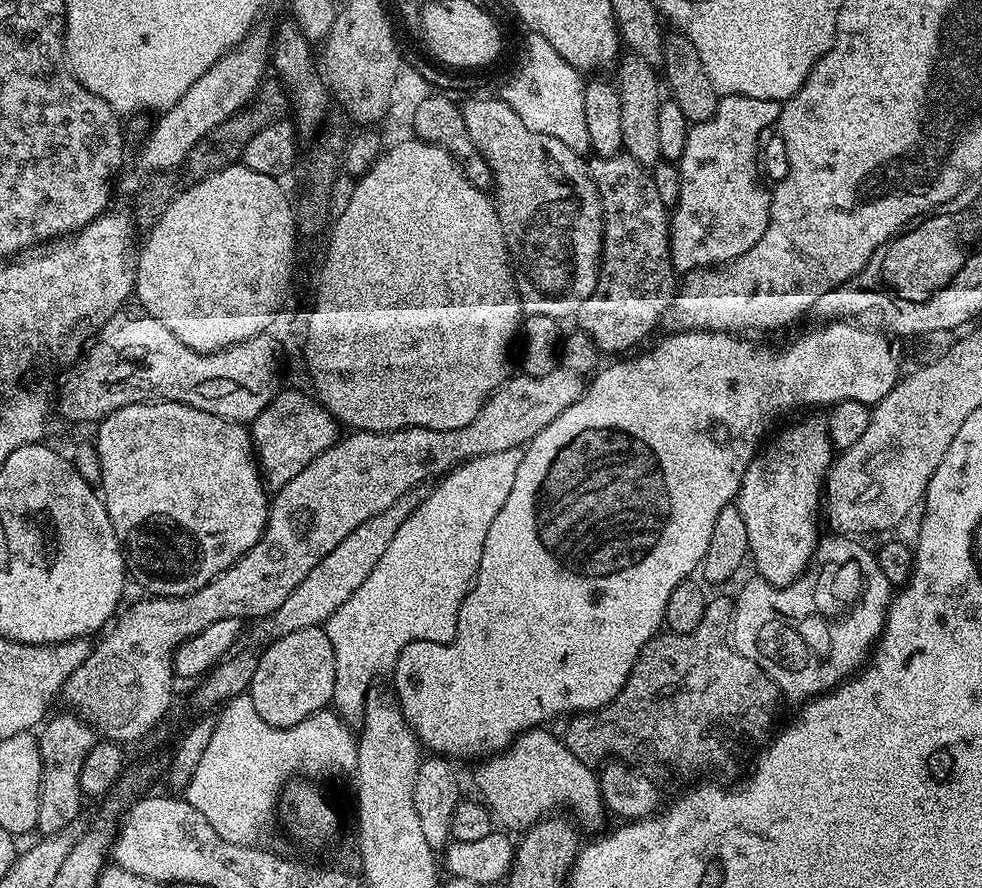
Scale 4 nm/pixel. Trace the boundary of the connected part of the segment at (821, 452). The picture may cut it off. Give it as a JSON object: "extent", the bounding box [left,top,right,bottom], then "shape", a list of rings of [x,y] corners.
{"extent":[734,419,834,588],"shape":[[[823,419],[804,420],[801,424],[790,425],[785,432],[778,432],[750,462],[734,503],[742,514],[742,522],[746,522],[750,564],[756,567],[755,575],[776,588],[784,588],[808,571],[816,555],[816,516],[818,520],[822,512],[822,481],[833,463],[834,449]]]}

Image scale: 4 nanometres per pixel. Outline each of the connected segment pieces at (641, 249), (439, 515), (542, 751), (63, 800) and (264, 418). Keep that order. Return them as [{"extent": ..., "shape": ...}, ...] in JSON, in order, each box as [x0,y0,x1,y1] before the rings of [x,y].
[{"extent":[574,150,678,354],"shape":[[[621,150],[616,156],[598,156],[593,155],[587,161],[588,173],[592,176],[598,194],[600,195],[600,201],[602,202],[602,210],[604,211],[604,252],[600,256],[600,273],[598,274],[598,282],[594,286],[594,294],[590,294],[590,298],[586,298],[586,302],[583,306],[576,311],[574,320],[578,322],[579,331],[584,332],[590,339],[596,344],[596,347],[600,349],[601,353],[608,354],[608,352],[620,352],[616,354],[628,354],[635,344],[640,344],[652,331],[656,328],[656,323],[660,319],[669,315],[672,298],[676,295],[678,287],[678,273],[675,268],[672,267],[672,259],[670,258],[670,230],[668,225],[670,223],[670,209],[662,202],[662,198],[658,195],[658,189],[654,186],[652,181],[651,171],[645,165],[634,162],[634,158],[630,158],[628,153]]]},{"extent":[326,448,524,722],"shape":[[[524,448],[502,450],[498,454],[486,454],[473,460],[467,460],[459,467],[453,468],[433,487],[426,499],[420,503],[418,510],[398,526],[386,554],[378,558],[378,566],[362,586],[358,586],[334,614],[330,614],[326,631],[330,646],[334,646],[334,694],[331,707],[346,722],[359,721],[364,715],[364,707],[370,699],[368,692],[376,676],[384,676],[400,663],[400,652],[410,642],[434,642],[449,644],[456,636],[458,610],[466,598],[476,571],[482,562],[482,546],[486,546],[486,534],[490,522],[498,518],[498,510],[506,506],[510,490],[514,486],[514,474],[522,466]]]},{"extent":[472,726,605,830],"shape":[[[544,726],[532,728],[530,731],[517,736],[503,752],[481,759],[477,763],[480,765],[477,766],[472,780],[476,783],[477,790],[480,791],[478,793],[479,799],[491,812],[493,821],[497,825],[505,824],[505,826],[500,825],[505,829],[527,830],[533,824],[538,823],[549,810],[568,810],[564,808],[572,808],[573,813],[571,812],[571,815],[581,825],[583,825],[582,823],[596,824],[600,820],[600,812],[605,811],[597,773],[589,765],[583,764],[578,758],[574,758],[574,754],[570,754],[570,750],[565,746],[563,739],[559,735],[551,736],[547,732],[548,730]]]},{"extent":[36,714,98,836],"shape":[[[75,714],[67,715],[56,717],[53,715],[38,732],[44,773],[40,779],[40,805],[38,806],[36,828],[45,836],[54,834],[81,819],[80,775],[82,774],[82,762],[86,762],[86,754],[90,754],[90,750],[98,743],[97,733],[91,724],[81,720]]]},{"extent":[250,390,338,490],"shape":[[[287,390],[277,392],[275,398],[266,406],[266,410],[262,410],[262,414],[258,414],[250,422],[254,455],[265,485],[269,489],[279,490],[282,486],[286,486],[286,482],[290,482],[290,478],[294,478],[294,474],[302,474],[302,470],[306,470],[306,466],[310,466],[310,462],[314,462],[318,454],[322,454],[336,444],[338,439],[336,428],[338,429],[336,417],[320,403],[315,395],[307,396],[304,392],[287,392]]]}]

